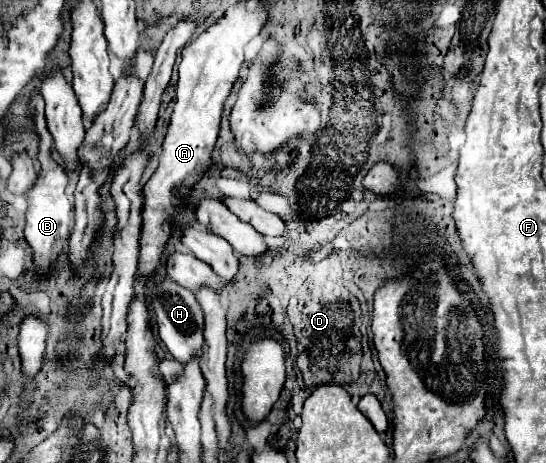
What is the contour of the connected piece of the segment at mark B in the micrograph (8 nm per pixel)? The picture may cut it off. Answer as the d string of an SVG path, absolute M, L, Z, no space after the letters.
M40 93L32 95L32 103L36 109L34 115L34 123L36 123L36 133L40 135L40 171L38 171L38 179L36 185L26 193L28 199L28 215L26 215L26 229L24 229L24 237L28 241L28 245L32 247L34 253L34 265L40 277L46 277L52 269L52 265L56 263L56 259L62 253L62 247L70 235L70 215L72 215L72 203L66 195L66 187L68 187L68 175L66 171L56 165L50 157L50 145L52 145L52 135L46 129L46 119L44 119L44 99Z

